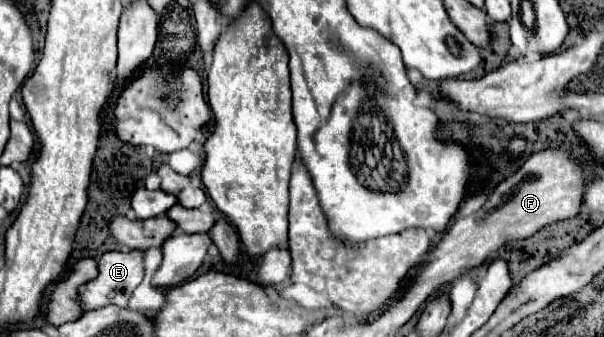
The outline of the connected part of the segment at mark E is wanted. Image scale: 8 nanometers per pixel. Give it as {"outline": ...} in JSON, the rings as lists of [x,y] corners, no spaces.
{"outline":[[[132,250],[132,252],[106,252],[98,258],[98,276],[94,280],[88,280],[80,288],[80,306],[82,312],[90,312],[108,304],[126,308],[128,300],[134,292],[134,288],[142,282],[144,278],[144,268],[142,268],[142,254]]]}

